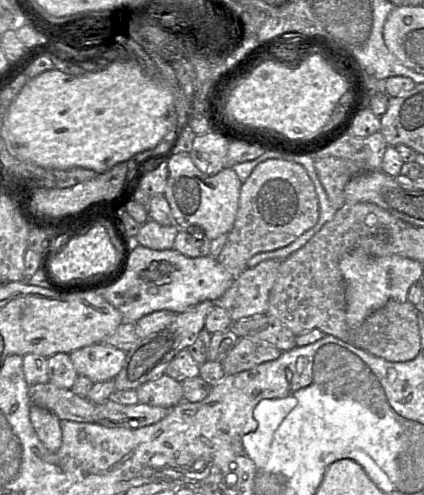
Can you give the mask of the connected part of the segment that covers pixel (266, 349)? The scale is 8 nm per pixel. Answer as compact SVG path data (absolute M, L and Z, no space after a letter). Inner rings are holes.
M240 338L221 364L225 375L233 375L275 360L281 354L280 349L267 341L258 338Z

